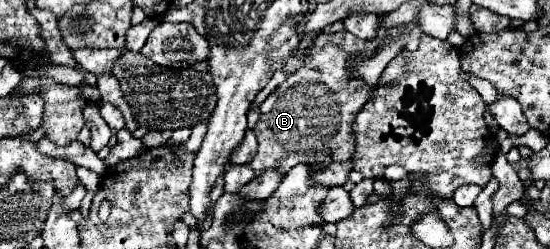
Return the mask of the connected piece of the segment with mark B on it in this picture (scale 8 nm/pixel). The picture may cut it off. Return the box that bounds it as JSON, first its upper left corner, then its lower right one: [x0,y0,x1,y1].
[249,31,373,187]

